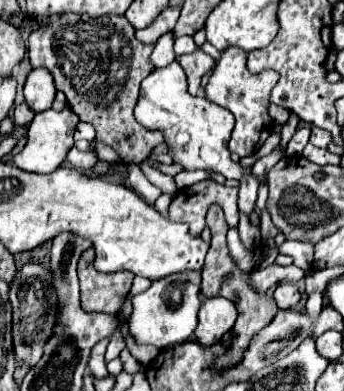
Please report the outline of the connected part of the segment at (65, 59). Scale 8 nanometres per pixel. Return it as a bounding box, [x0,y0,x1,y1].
[28,16,162,164]

